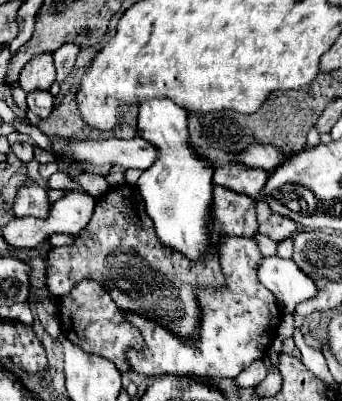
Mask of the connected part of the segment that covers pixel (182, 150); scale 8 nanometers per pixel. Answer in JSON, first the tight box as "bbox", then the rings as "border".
{"bbox":[137,98,217,258],"border":[[[169,98],[145,100],[139,106],[137,128],[139,128],[141,138],[145,138],[147,142],[151,142],[153,146],[159,148],[159,160],[149,170],[145,170],[141,174],[141,178],[137,180],[137,186],[145,200],[147,212],[155,224],[155,232],[165,246],[179,250],[187,258],[201,258],[207,252],[207,244],[217,242],[217,238],[211,238],[213,234],[209,228],[209,200],[211,200],[211,188],[213,188],[213,182],[211,182],[213,168],[209,166],[209,162],[197,160],[197,154],[193,154],[193,150],[187,142],[187,138],[189,138],[187,136],[187,110],[173,104],[173,100],[169,100]]]}

